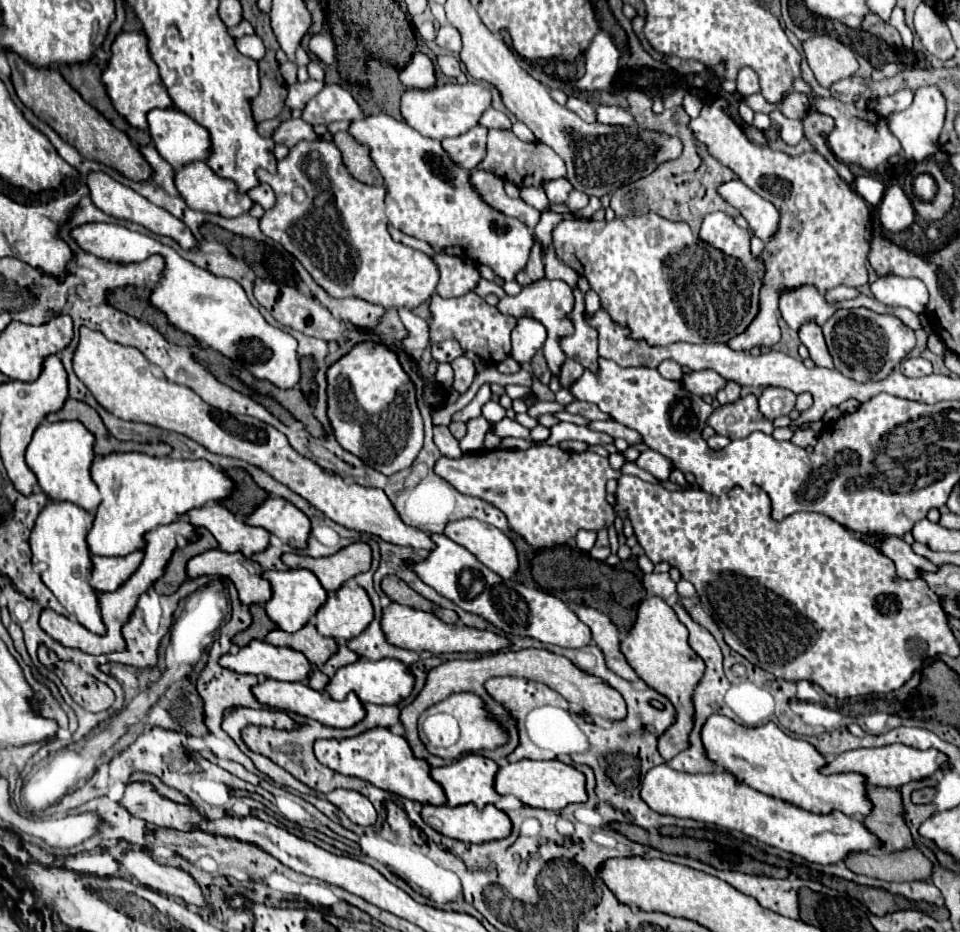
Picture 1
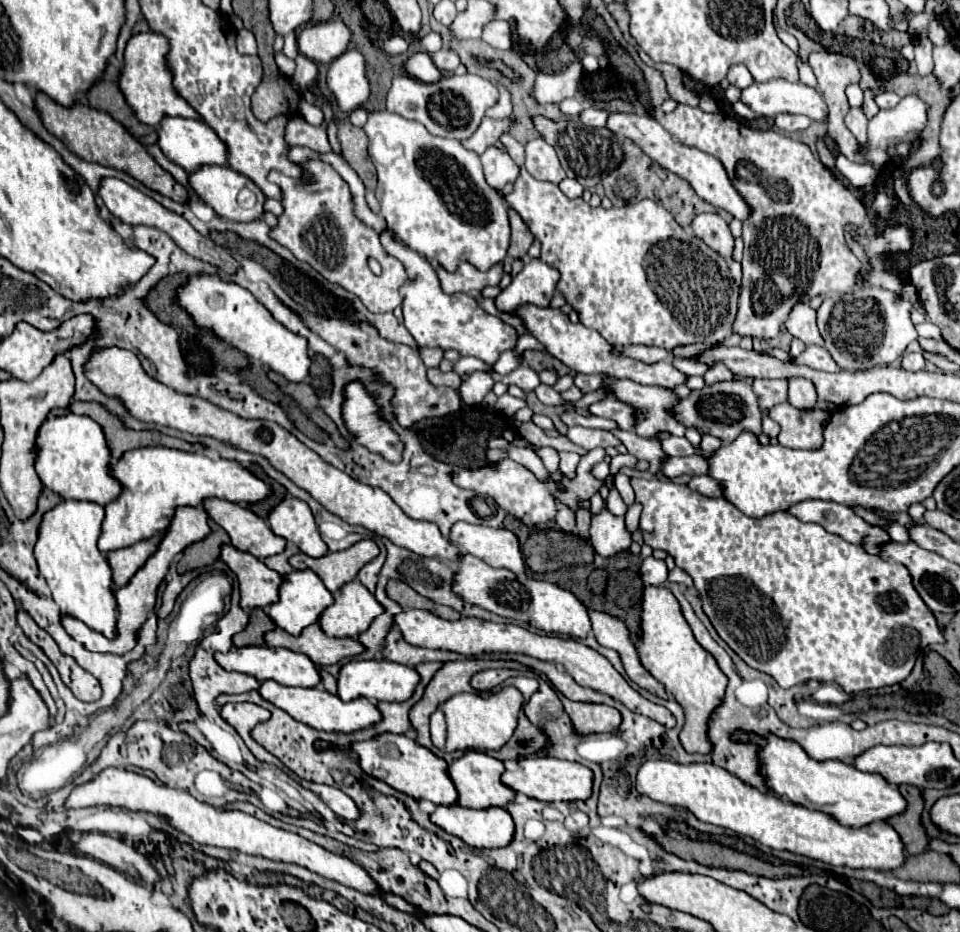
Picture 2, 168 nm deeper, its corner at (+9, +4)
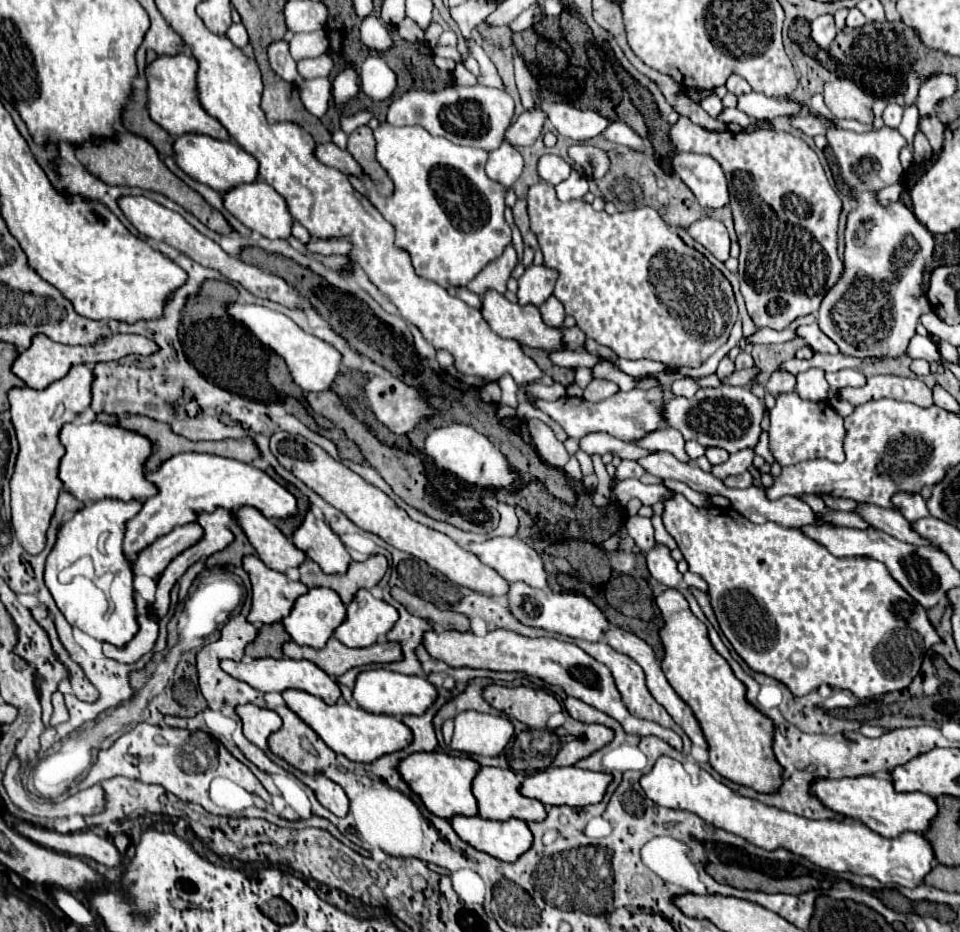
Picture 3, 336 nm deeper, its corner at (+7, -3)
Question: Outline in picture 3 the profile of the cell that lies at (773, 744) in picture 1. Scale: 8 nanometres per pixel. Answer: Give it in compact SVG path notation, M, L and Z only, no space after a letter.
M859 776L859 778L839 778L839 780L817 780L813 782L813 794L831 810L847 816L859 818L871 830L885 838L897 838L903 832L927 832L937 818L939 804L933 796L921 792L895 792L891 778Z

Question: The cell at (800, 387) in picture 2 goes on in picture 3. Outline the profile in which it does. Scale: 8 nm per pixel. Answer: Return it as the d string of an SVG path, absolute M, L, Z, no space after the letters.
M809 368L805 372L799 372L795 390L805 400L813 400L813 402L827 400L829 384L825 380L825 372L821 368Z

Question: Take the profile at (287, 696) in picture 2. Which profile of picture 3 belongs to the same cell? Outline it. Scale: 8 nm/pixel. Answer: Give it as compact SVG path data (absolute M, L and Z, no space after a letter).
M285 690L283 698L285 698L287 706L305 724L309 724L331 750L347 756L353 762L361 762L361 764L375 762L377 758L381 758L385 754L407 748L413 740L411 728L405 726L401 722L401 718L395 718L395 716L371 714L371 712L365 712L363 708L359 708L359 706L349 706L345 700L339 700L337 704L329 706L321 698L317 698L313 694L305 694L301 690Z

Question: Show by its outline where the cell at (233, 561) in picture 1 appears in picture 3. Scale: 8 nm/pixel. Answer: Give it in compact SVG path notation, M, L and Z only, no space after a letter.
M245 556L243 558L243 568L249 572L251 576L251 584L253 584L253 606L251 612L247 616L247 620L251 624L273 624L273 622L281 622L285 616L289 616L295 600L303 594L307 594L307 586L303 582L291 582L285 574L275 572L271 568L267 568L257 556Z

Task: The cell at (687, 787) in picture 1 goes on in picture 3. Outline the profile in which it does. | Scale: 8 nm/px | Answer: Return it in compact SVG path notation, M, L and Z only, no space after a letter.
M661 756L657 760L653 770L641 778L641 786L647 798L655 800L655 804L663 804L663 808L693 812L705 822L713 824L715 828L737 834L747 842L761 846L765 850L775 850L783 846L793 854L803 856L831 872L865 874L877 878L883 884L899 884L899 886L915 888L923 884L925 876L931 872L935 862L933 846L923 834L905 832L897 838L881 838L881 834L873 834L873 830L869 830L863 822L851 818L843 822L807 820L803 816L795 816L765 806L757 800L739 796L705 770L699 770L697 774L689 774L681 762L669 756Z

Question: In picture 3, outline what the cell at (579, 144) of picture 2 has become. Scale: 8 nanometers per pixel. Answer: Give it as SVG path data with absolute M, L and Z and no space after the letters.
M575 144L569 148L569 156L575 160L575 168L589 178L603 178L609 170L609 158L605 150L591 144Z

